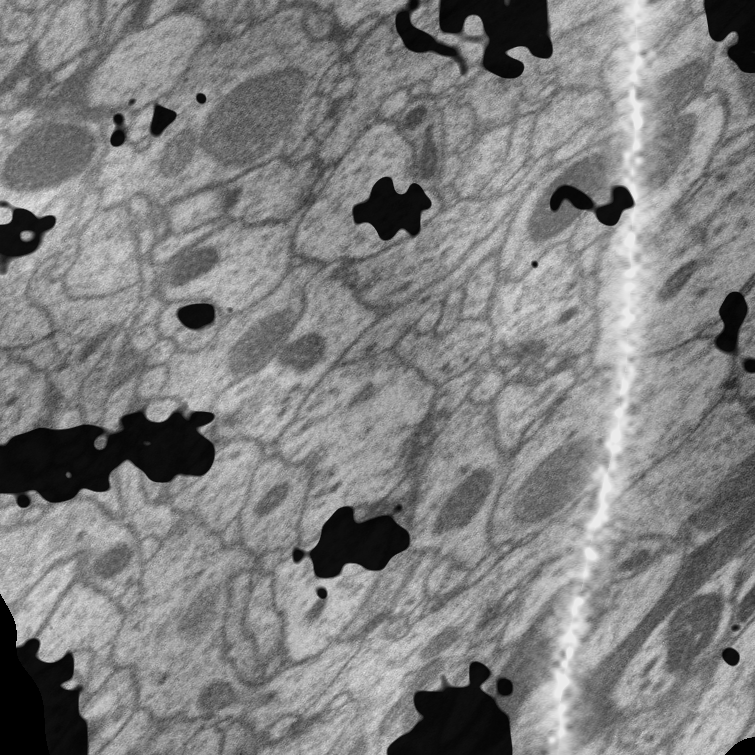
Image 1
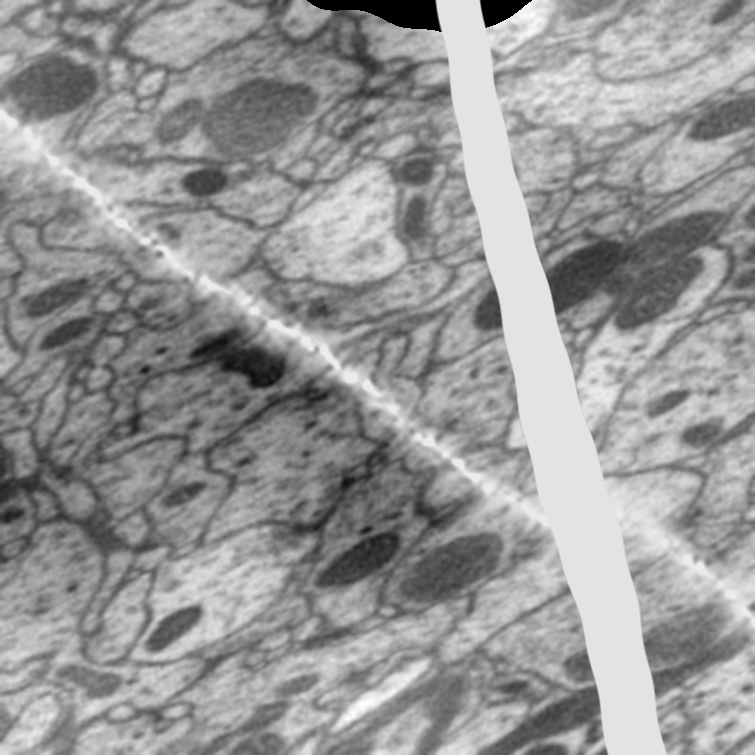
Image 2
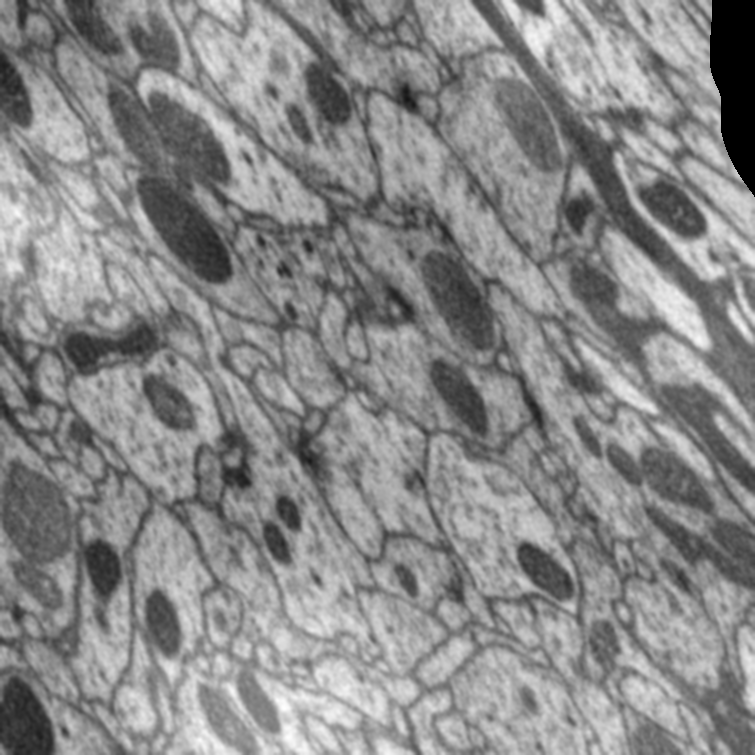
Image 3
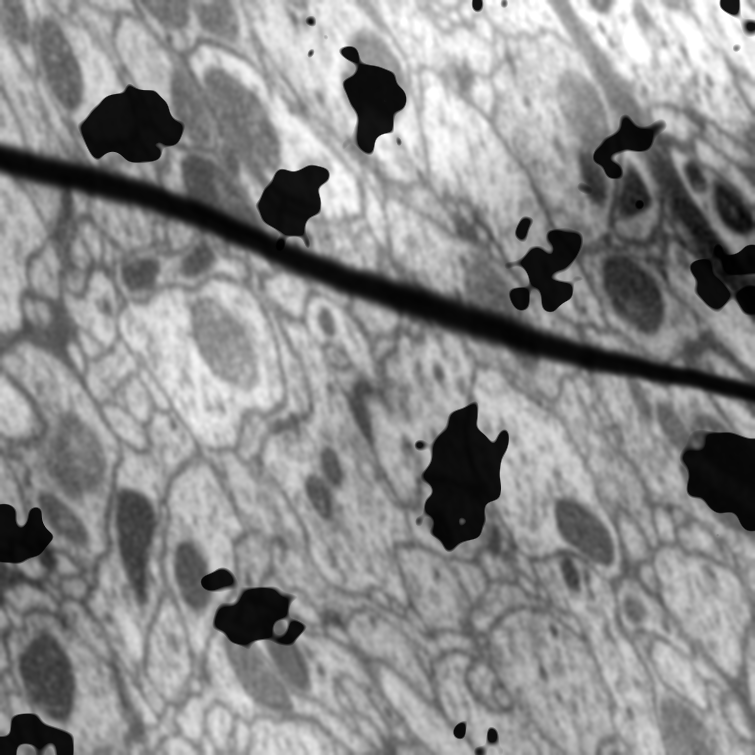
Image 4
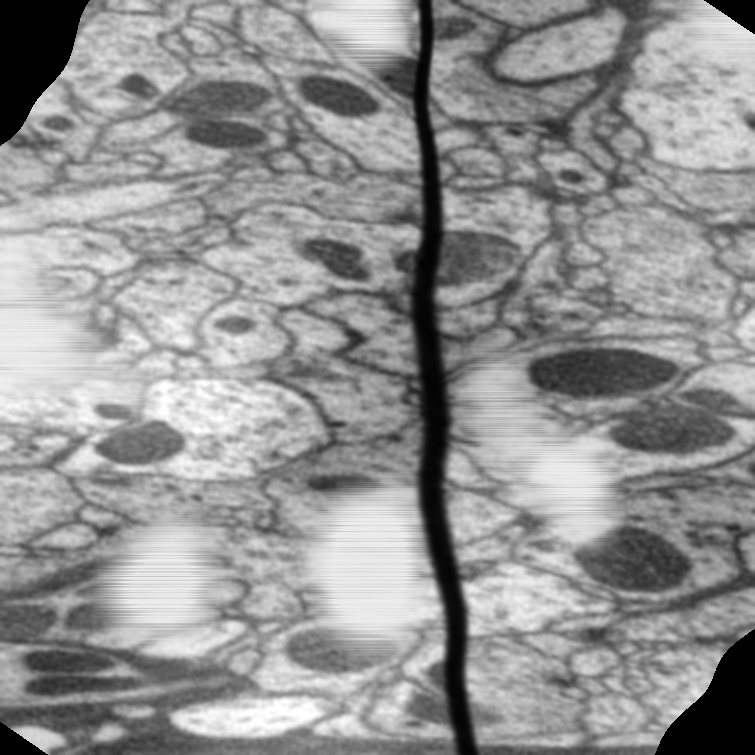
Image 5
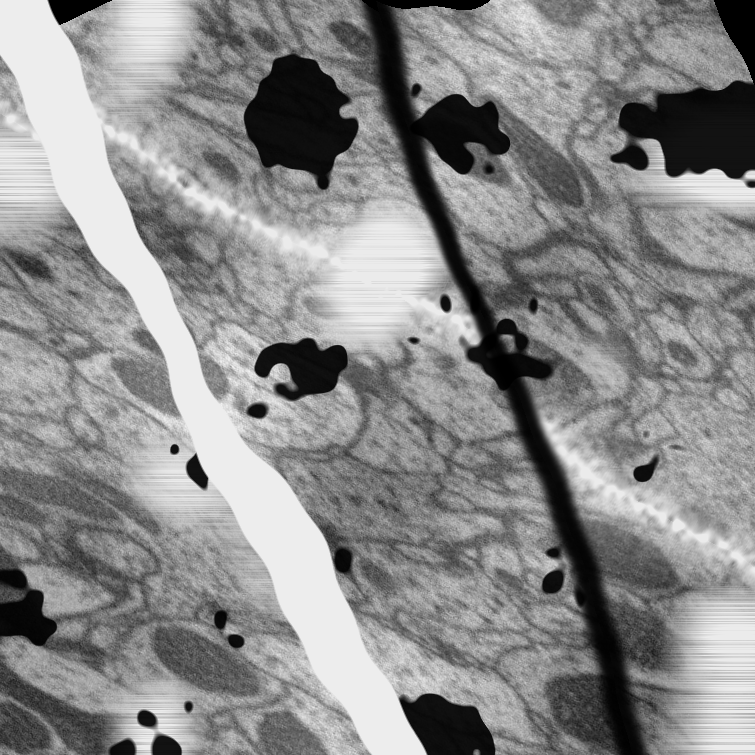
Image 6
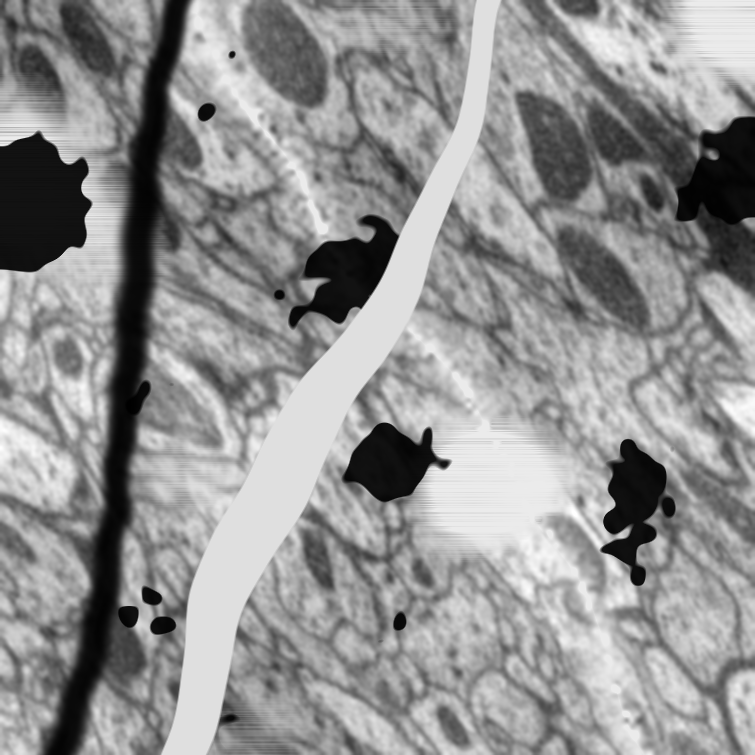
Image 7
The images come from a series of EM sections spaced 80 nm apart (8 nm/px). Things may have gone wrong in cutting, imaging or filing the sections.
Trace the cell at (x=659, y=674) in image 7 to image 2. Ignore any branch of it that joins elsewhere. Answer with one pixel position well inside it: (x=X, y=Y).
(x=26, y=731)

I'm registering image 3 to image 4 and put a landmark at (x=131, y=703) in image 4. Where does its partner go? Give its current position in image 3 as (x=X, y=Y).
(x=101, y=752)

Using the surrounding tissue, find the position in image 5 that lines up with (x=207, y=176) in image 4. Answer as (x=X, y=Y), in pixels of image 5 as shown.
(x=643, y=379)

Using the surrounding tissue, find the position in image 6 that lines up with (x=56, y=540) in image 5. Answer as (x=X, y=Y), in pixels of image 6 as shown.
(x=26, y=421)

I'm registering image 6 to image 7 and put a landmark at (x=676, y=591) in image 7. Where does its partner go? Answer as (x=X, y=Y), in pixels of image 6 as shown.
(x=58, y=393)

